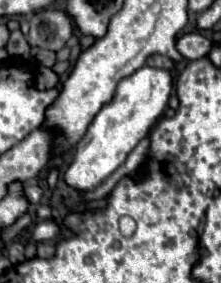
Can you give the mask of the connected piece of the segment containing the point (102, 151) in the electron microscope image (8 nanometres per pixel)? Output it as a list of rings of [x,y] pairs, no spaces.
[[[141,66],[131,76],[123,78],[117,86],[113,102],[105,104],[89,124],[85,136],[77,144],[75,158],[65,172],[65,182],[79,190],[93,190],[109,178],[129,156],[129,152],[143,140],[163,114],[173,88],[171,72],[165,68]]]

